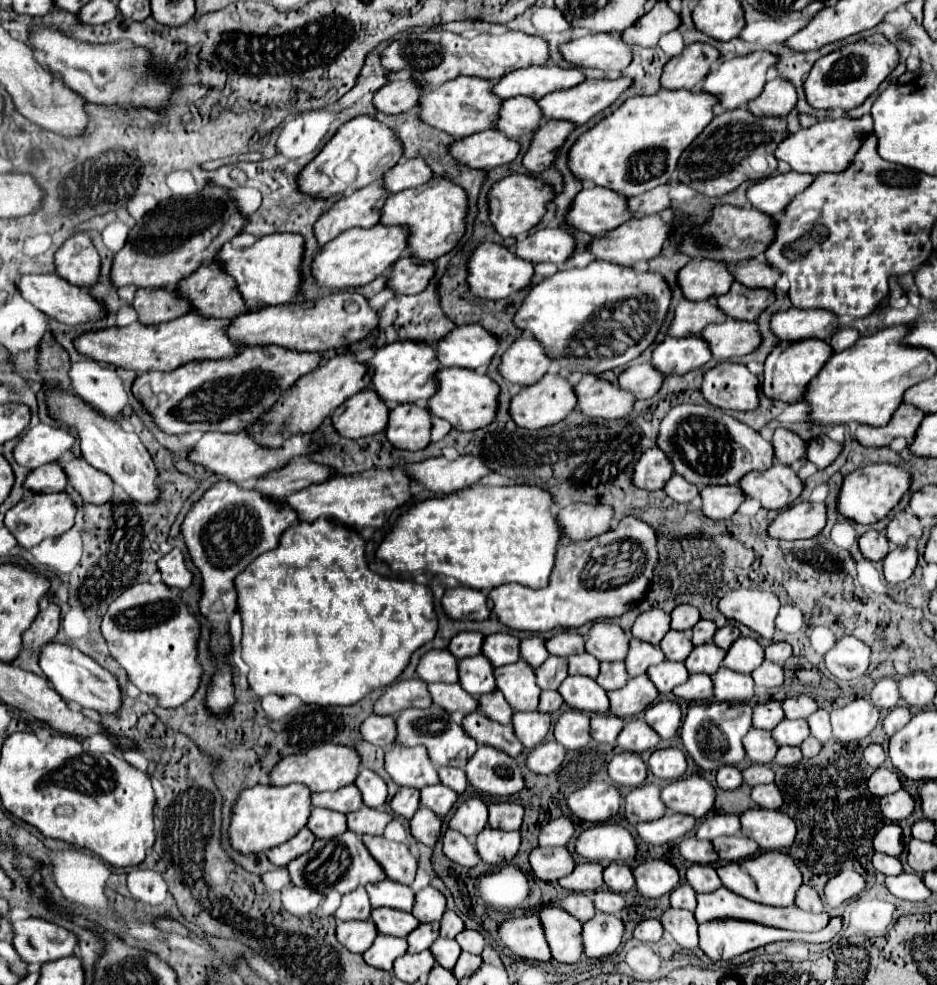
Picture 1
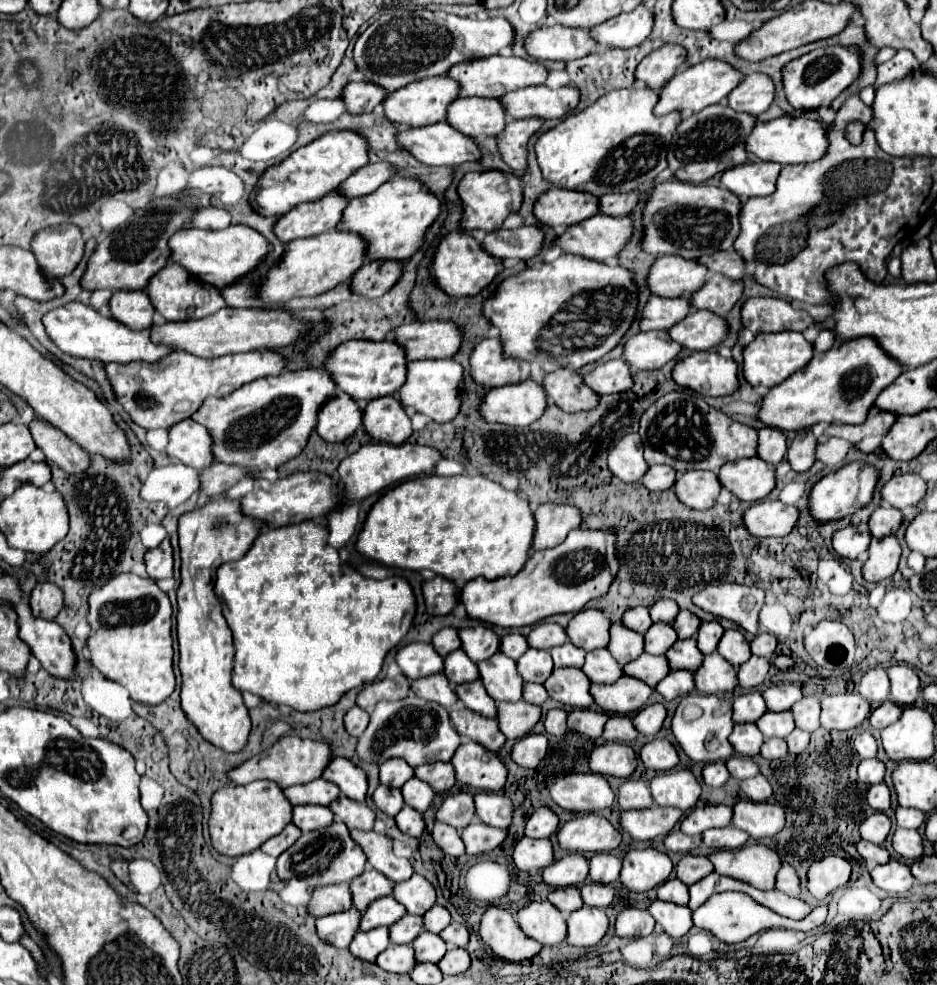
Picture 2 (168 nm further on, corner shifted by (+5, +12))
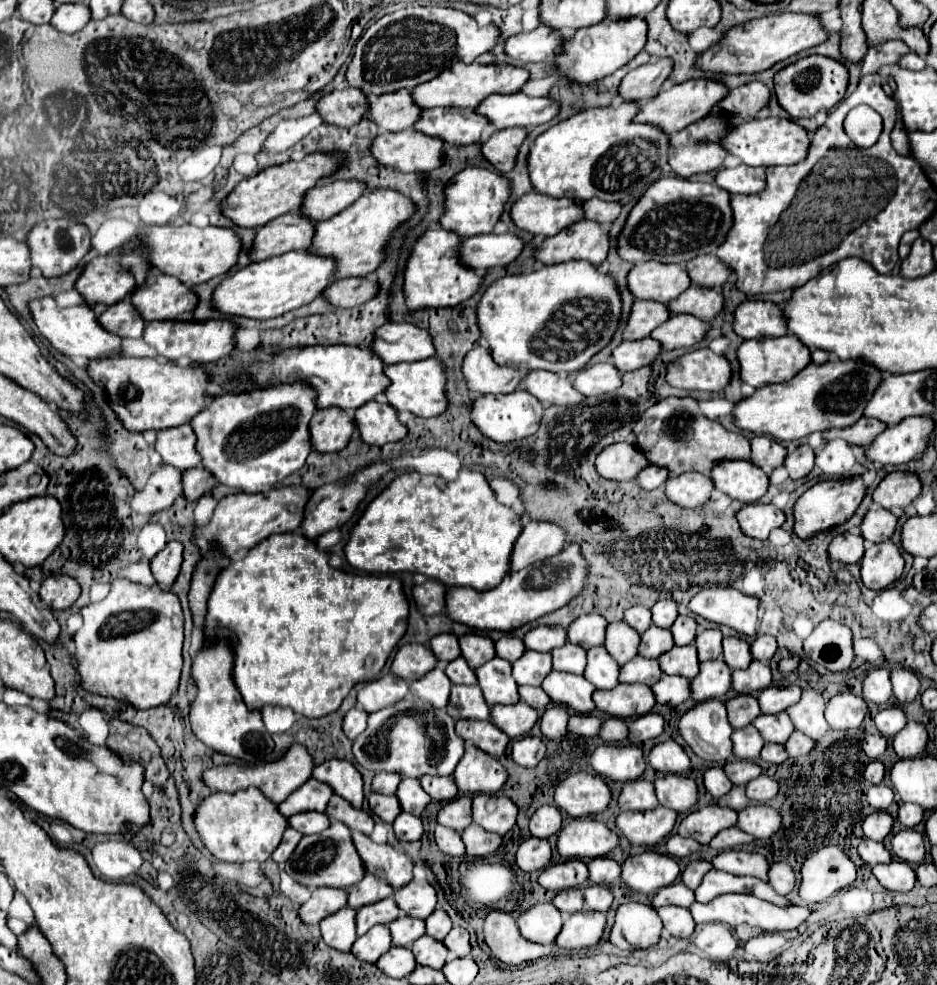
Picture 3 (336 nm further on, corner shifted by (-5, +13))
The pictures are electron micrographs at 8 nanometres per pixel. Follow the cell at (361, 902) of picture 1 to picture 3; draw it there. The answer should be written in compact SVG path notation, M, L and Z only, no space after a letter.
M320 887L312 891L312 897L300 907L300 919L308 925L318 925L324 917L336 913L346 905L346 893L342 889Z

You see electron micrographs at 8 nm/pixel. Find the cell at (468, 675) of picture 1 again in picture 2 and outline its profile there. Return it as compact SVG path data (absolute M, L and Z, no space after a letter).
M462 648L454 650L444 658L444 674L452 684L464 684L464 682L474 682L480 680L480 672L476 670L476 664L464 654Z

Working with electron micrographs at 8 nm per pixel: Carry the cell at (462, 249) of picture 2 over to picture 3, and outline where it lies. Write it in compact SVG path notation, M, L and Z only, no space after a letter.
M438 229L422 233L412 245L404 271L404 297L410 311L426 307L454 307L478 291L482 277L478 277L472 269L460 265L458 243L460 237L456 233Z

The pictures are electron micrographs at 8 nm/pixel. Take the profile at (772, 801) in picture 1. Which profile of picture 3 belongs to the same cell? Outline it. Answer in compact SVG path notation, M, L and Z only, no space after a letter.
M760 775L746 785L746 795L754 803L768 803L772 797L776 797L776 793L778 793L778 781L768 775Z

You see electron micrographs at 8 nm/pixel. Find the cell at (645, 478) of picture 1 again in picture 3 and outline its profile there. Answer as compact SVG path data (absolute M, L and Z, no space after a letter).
M614 443L604 447L594 461L594 467L600 477L610 481L628 481L634 479L640 469L650 465L640 449L634 443Z

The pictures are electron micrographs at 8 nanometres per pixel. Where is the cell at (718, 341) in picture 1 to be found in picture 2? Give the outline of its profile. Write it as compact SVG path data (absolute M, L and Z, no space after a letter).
M694 310L670 330L672 340L688 350L712 350L728 338L730 326L726 318L712 314L710 310Z

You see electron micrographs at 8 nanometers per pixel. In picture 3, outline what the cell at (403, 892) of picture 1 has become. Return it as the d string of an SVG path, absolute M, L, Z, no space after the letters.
M366 873L364 879L356 885L352 885L350 889L346 889L346 893L348 893L348 907L360 909L364 905L376 903L378 899L390 897L394 893L394 889L386 881L380 881L378 877L372 877L370 873Z

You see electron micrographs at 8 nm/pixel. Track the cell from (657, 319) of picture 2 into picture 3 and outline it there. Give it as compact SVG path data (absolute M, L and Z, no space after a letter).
M634 301L622 339L646 339L658 325L662 325L672 313L666 305L654 301Z

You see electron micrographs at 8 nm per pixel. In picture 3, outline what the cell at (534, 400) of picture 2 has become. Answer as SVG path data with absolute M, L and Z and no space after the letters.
M522 389L508 395L480 395L472 403L472 423L478 427L478 431L484 437L496 443L510 443L534 435L538 431L542 411L544 407L538 403L538 399Z

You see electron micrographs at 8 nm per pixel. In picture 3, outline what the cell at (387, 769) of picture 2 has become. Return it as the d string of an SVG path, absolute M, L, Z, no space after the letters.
M376 773L374 779L372 779L372 791L374 793L382 793L382 795L394 795L396 793L396 787L400 783L400 775L394 775L394 773Z

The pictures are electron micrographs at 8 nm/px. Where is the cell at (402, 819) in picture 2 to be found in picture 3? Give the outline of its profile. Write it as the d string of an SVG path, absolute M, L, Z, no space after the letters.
M400 813L394 821L394 835L398 841L420 841L422 837L422 821L410 813Z

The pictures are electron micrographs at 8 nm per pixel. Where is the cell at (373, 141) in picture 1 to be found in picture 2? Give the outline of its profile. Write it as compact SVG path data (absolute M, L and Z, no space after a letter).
M332 130L318 140L298 148L284 162L270 166L254 188L256 210L266 216L282 216L302 202L320 200L324 194L336 190L344 178L368 164L368 142L354 130Z

